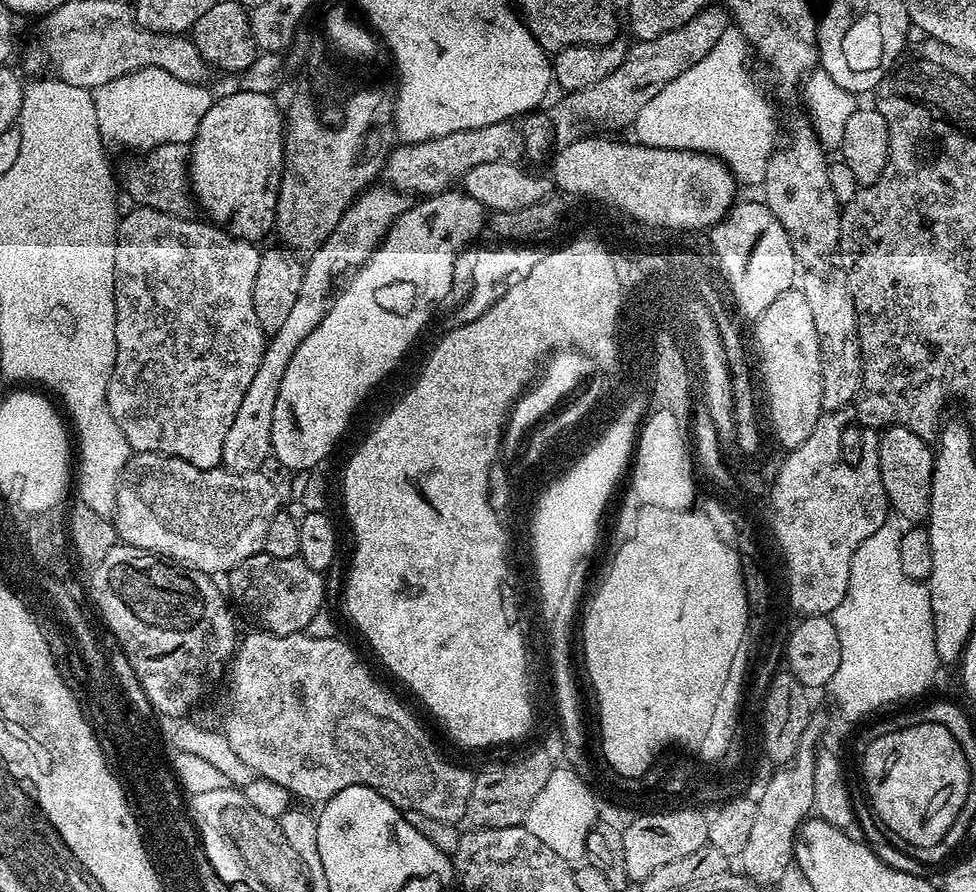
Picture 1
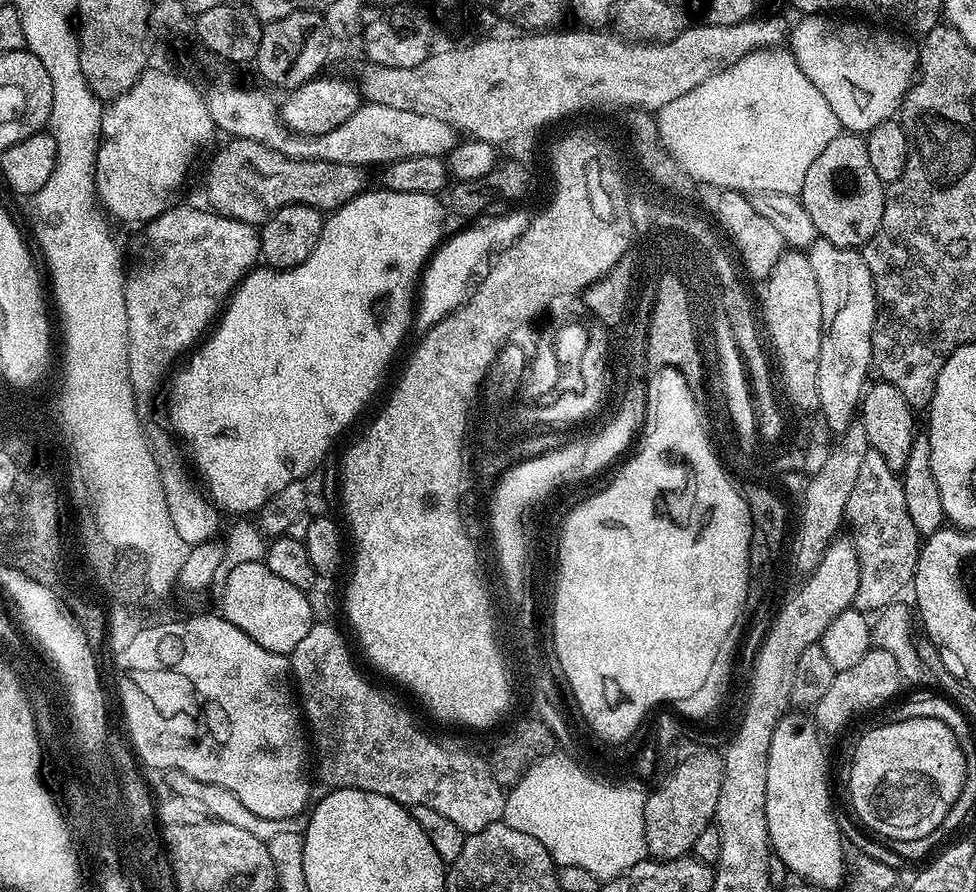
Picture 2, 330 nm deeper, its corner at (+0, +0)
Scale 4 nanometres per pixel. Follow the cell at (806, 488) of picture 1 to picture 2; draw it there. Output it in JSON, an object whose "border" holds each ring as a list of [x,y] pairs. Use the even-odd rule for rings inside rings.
{"border":[[[870,450],[866,458],[862,458],[862,471],[850,493],[846,518],[850,524],[852,522],[852,536],[860,558],[860,581],[854,607],[865,614],[876,614],[897,603],[900,595],[911,589],[922,543],[920,531],[906,511],[902,479],[886,466],[882,454]]]}

